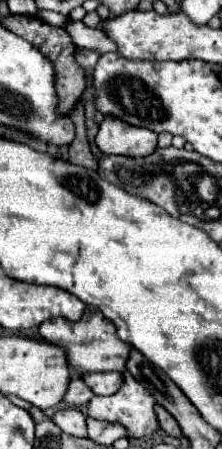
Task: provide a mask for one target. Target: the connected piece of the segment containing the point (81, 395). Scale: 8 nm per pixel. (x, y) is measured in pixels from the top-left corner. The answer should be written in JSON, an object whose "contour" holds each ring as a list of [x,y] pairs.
{"contour":[[[73,377],[63,401],[69,407],[77,407],[77,405],[83,405],[83,403],[89,403],[91,397],[93,397],[93,391],[85,385],[85,381],[81,377]]]}

